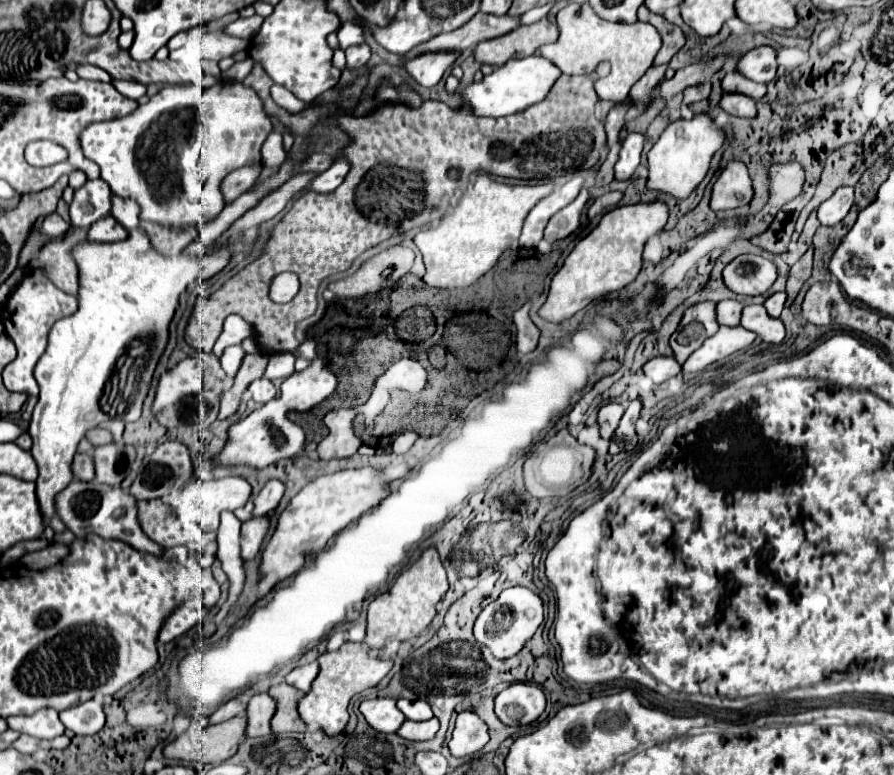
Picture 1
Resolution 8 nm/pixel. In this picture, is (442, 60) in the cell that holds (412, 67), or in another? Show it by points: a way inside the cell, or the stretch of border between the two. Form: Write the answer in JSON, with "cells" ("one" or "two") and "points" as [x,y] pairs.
{"cells":"one","points":[[427,69]]}

